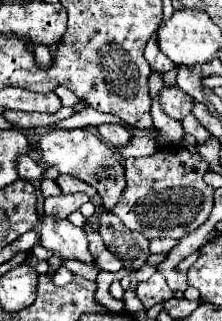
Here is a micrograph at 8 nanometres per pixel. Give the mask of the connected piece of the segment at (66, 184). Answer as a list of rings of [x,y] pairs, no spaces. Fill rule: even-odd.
[[[58,175],[56,183],[60,185],[62,193],[76,193],[76,191],[82,191],[82,193],[86,193],[88,197],[94,197],[94,195],[96,195],[94,187],[82,183],[80,179],[76,179],[76,177],[72,177],[72,175]]]

